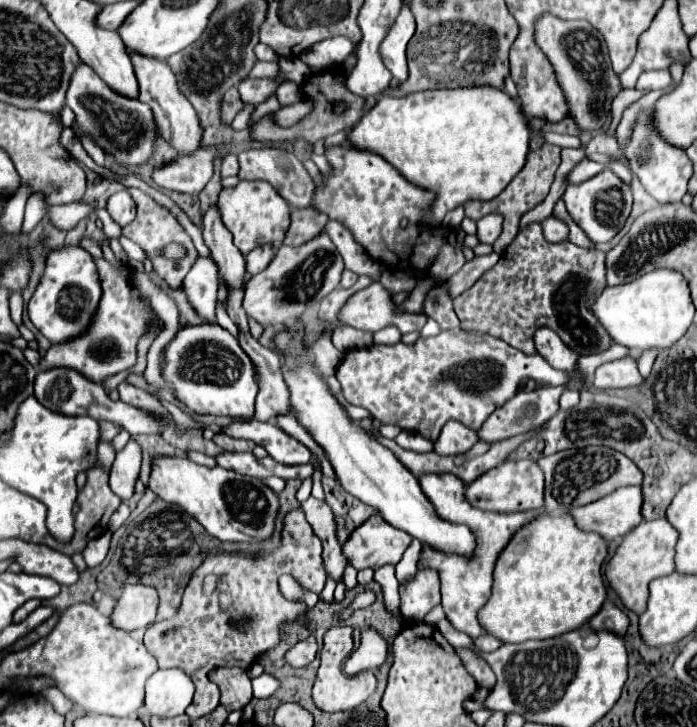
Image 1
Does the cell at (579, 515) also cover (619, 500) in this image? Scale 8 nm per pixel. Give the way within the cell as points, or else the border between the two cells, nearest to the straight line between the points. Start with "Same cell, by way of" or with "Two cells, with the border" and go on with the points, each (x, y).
Same cell, by way of (599, 509)

